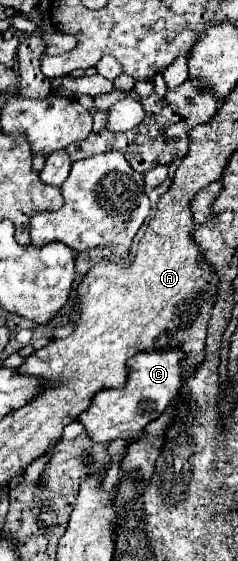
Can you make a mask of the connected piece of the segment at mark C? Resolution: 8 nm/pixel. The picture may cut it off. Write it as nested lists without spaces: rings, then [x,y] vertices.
[[[149,351],[137,353],[127,361],[127,383],[123,389],[105,389],[99,391],[85,413],[79,415],[79,421],[85,425],[87,435],[97,441],[113,441],[117,437],[133,441],[143,435],[145,425],[159,419],[169,407],[171,399],[181,387],[179,361],[185,359],[181,351]]]

